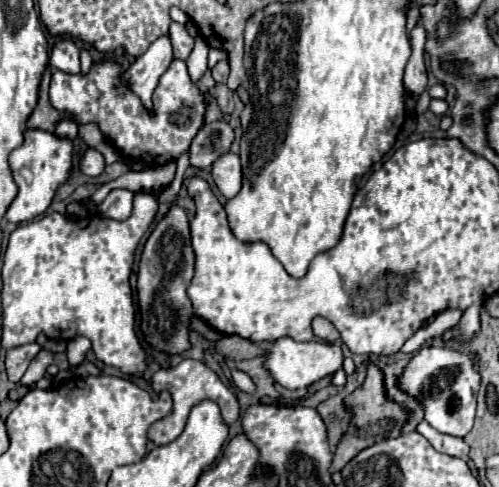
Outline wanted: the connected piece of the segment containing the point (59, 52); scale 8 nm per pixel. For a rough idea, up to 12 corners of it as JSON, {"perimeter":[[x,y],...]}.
{"perimeter":[[72,39],[52,47],[50,67],[78,73],[78,47]]}

